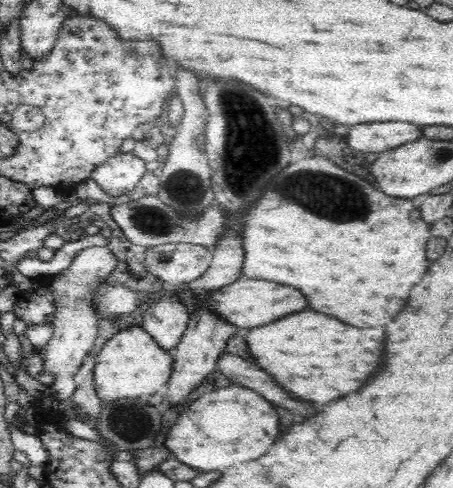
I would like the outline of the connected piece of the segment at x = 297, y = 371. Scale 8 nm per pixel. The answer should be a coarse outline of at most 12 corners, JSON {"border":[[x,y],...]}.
{"border":[[304,310],[246,334],[250,362],[328,404],[382,364],[384,330]]}

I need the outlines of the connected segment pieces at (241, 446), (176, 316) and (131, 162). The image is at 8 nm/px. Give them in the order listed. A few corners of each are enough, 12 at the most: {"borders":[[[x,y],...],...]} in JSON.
{"borders":[[[240,385],[179,412],[166,448],[204,472],[260,458],[278,414]],[[179,298],[149,304],[140,326],[164,350],[180,344],[190,317]],[[118,151],[92,172],[110,196],[131,193],[147,173],[134,153]]]}

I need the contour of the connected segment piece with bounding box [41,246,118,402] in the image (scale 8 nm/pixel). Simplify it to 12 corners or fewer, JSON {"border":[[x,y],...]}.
{"border":[[88,246],[52,282],[53,336],[41,348],[52,395],[71,398],[98,338],[96,285],[118,264]]}

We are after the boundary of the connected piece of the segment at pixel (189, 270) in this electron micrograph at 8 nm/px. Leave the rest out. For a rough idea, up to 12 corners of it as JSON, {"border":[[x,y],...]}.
{"border":[[198,244],[147,247],[144,268],[169,287],[212,264]]}

